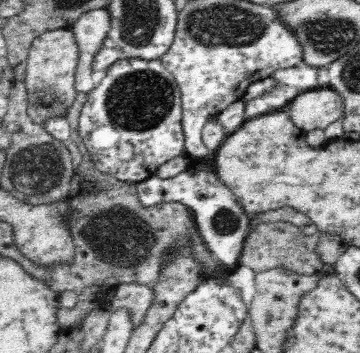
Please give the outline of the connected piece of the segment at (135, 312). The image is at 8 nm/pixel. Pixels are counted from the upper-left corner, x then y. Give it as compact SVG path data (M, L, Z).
M122 283L121 287L117 289L117 295L115 295L112 304L104 304L104 302L100 302L100 304L102 306L106 306L109 312L121 306L129 308L129 310L131 310L131 318L133 318L133 324L136 326L140 319L144 316L145 310L148 308L151 300L151 285L147 286L137 285L136 283Z

